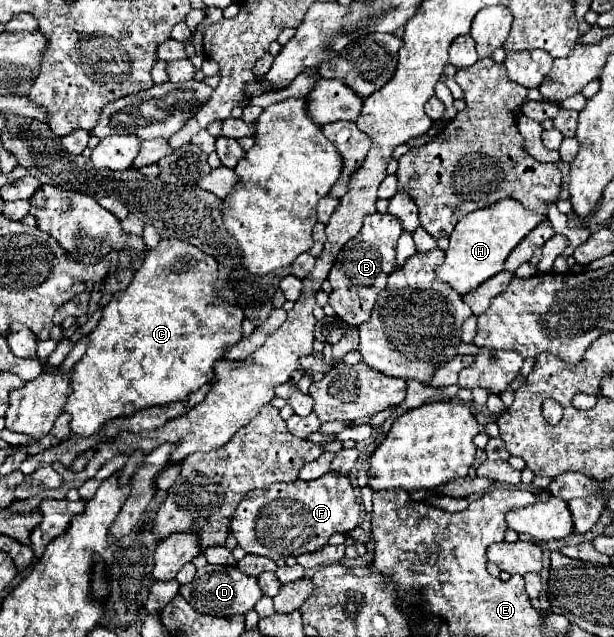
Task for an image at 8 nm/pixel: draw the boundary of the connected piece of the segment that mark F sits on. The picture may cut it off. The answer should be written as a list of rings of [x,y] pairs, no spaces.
[[[328,472],[316,480],[278,482],[266,490],[252,490],[234,512],[230,534],[248,554],[272,560],[320,550],[336,532],[350,532],[360,520],[360,500],[348,474]]]

